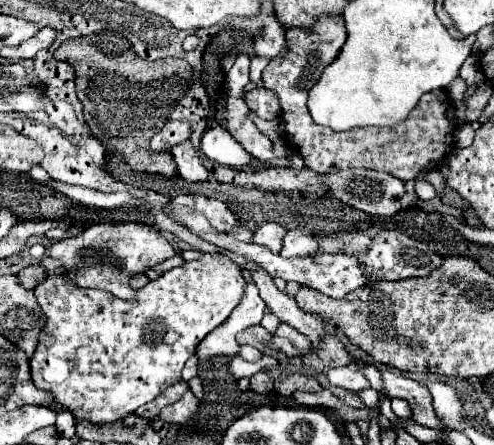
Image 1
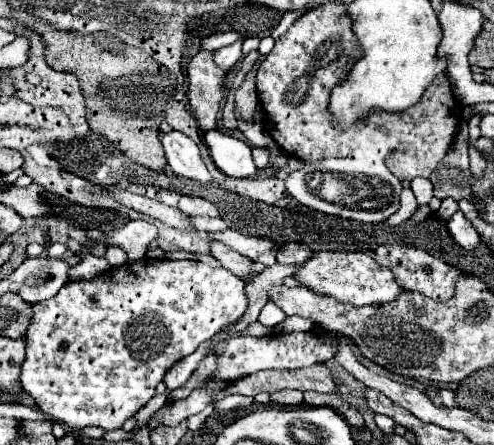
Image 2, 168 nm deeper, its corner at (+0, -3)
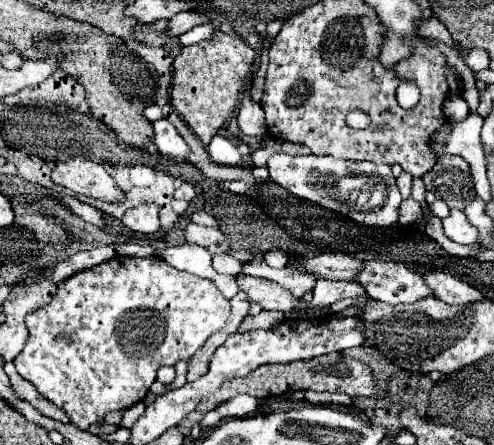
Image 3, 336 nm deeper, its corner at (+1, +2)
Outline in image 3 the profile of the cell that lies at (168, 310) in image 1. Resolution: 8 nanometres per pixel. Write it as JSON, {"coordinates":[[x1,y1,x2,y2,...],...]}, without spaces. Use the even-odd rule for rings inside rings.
{"coordinates":[[114,257,106,263,100,263,92,269,86,269,86,271,80,271,76,275,72,275,70,279,62,281,58,285,58,293,54,295,52,303,48,303,46,307,38,309,36,313,30,313,26,317,26,327,28,327,28,339,24,343,24,349,20,351,20,355,14,359,16,363,16,371,26,379,30,381,36,391,46,397,48,401,52,401,56,407,64,409,70,419,72,419,72,425,76,425,78,429,88,429,92,423,98,423,104,419,104,415,108,411,124,411,128,407,132,407,134,403,142,401,150,389,150,385,156,381,156,371,162,367,162,365,170,365,170,363,178,363,180,359,188,359,192,357,204,343,206,339,220,331,226,323,230,315,230,301,226,301,222,297,222,293,218,291,218,287,210,281,210,279,202,279,202,277,196,277,192,273,186,273,186,271,178,271,174,267,170,267,168,263,164,263,160,257]]}

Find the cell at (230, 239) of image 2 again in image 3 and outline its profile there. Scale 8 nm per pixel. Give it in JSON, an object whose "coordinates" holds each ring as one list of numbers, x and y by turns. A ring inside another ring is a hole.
{"coordinates":[[196,209,192,215,190,215,190,219,194,221,194,223,198,223,198,225,208,225,208,227,216,227,216,221,214,221,214,217,210,217,204,209]]}

